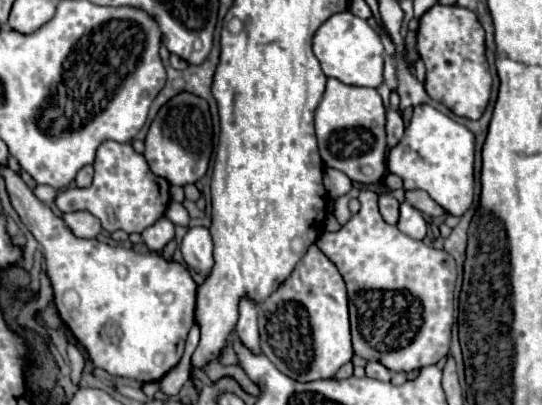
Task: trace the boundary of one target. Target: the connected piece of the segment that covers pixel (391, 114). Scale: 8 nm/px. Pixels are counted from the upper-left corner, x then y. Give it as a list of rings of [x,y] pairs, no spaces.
[[[392,91],[390,93],[390,109],[388,109],[388,115],[386,115],[386,133],[388,133],[388,145],[394,147],[398,145],[398,141],[402,139],[404,135],[404,121],[402,117],[398,115],[398,93]]]

